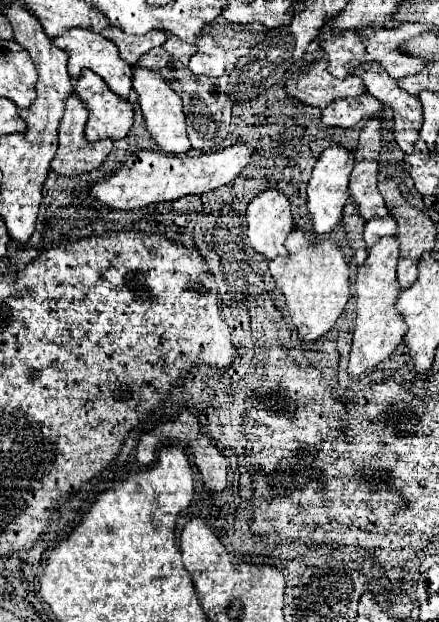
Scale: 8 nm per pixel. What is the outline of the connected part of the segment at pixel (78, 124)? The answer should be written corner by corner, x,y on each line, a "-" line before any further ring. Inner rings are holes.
69,96
65,100
65,116
61,120
61,126
59,126
59,148
57,148
57,154
51,162
51,168
57,172
57,174
63,174
63,176
77,176
77,174
87,174
91,170
97,170
105,158
109,156
111,148
113,148
113,142
111,140
97,140
97,142
87,142
85,140
84,129
88,120
88,110
75,96

